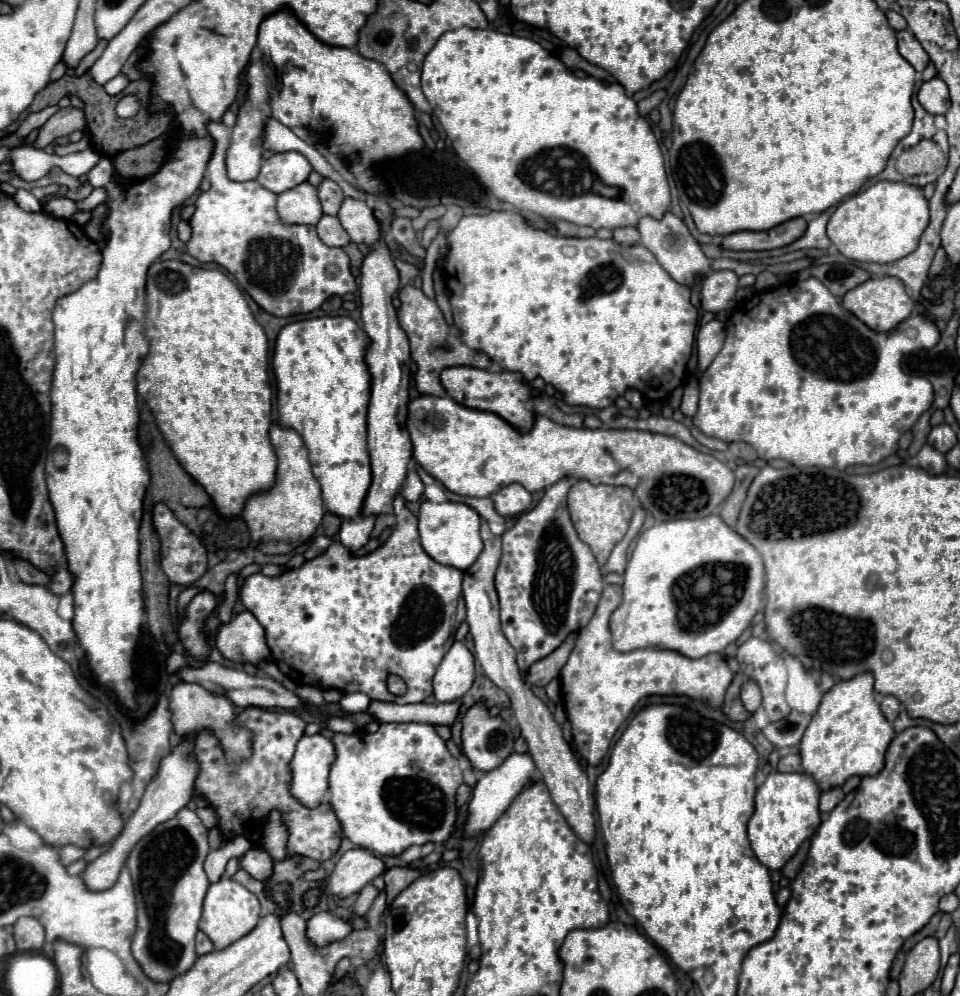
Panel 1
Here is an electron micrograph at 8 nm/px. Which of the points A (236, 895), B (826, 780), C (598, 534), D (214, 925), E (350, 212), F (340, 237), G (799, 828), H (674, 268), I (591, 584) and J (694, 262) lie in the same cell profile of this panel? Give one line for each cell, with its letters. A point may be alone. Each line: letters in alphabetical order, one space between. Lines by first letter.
A D
B
C
E
F
G
H J
I

